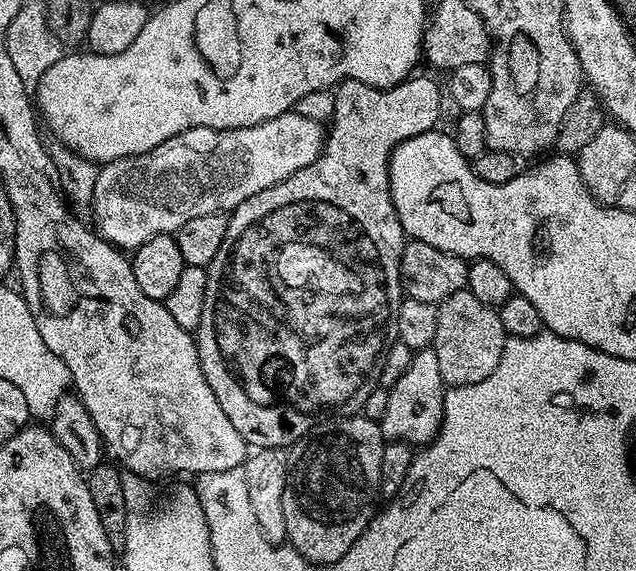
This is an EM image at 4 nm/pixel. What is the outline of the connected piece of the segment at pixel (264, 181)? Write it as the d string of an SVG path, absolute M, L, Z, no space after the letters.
M288 112L249 128L220 130L208 138L203 150L194 150L177 137L149 152L102 163L89 205L99 237L124 252L134 252L153 236L174 235L193 216L233 211L249 196L313 164L323 150L325 130L318 121Z

